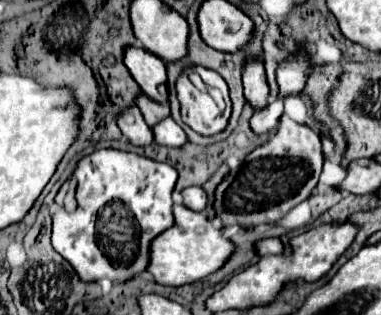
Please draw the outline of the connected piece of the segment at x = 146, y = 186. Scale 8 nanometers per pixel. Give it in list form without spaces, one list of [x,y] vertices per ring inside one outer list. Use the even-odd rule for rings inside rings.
[[[103,148],[81,158],[73,174],[79,182],[77,194],[75,194],[79,206],[73,214],[67,214],[63,210],[63,192],[57,194],[55,198],[57,212],[53,214],[53,248],[65,260],[69,260],[69,264],[85,282],[93,282],[101,278],[123,282],[123,280],[129,280],[133,274],[143,272],[149,262],[149,244],[153,236],[173,226],[171,192],[177,182],[177,170],[165,162],[157,162],[133,152]]]

